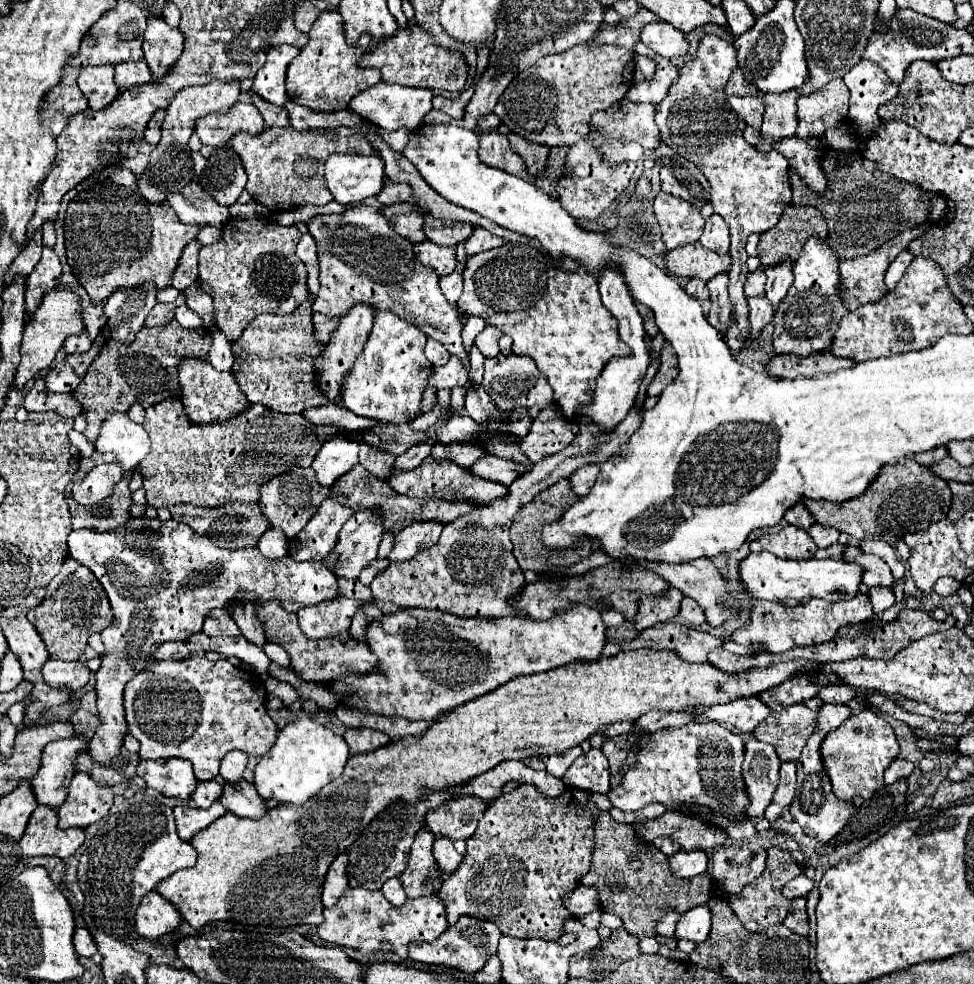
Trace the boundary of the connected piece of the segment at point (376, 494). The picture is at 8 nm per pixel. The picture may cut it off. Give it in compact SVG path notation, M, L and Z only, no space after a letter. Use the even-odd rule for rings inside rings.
M359 463L353 467L353 471L341 475L333 487L331 487L331 497L335 497L339 503L345 503L353 511L359 509L369 509L377 507L385 519L385 531L399 533L403 527L415 521L441 521L441 523L451 523L457 517L473 511L477 505L471 501L445 501L445 499L409 499L405 495L395 493L387 481L371 475L367 469L363 469Z

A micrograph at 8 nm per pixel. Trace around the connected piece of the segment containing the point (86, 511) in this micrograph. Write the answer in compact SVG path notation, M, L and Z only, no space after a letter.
M127 473L115 487L113 495L103 499L99 505L91 505L91 507L83 507L79 505L77 501L73 499L71 484L73 484L78 478L74 478L74 481L68 483L66 487L66 500L69 507L69 513L71 513L71 525L73 529L91 529L95 533L109 533L109 531L115 531L117 527L125 525L127 519L129 519L129 505L131 505L131 493L129 493L129 481L131 481L133 473Z

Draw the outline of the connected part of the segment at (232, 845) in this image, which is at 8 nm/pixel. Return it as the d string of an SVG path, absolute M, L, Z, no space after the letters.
M637 649L637 651L621 651L617 655L611 655L611 657L605 657L601 655L597 661L593 663L569 663L569 665L563 665L559 669L551 669L547 673L537 673L537 675L529 675L529 677L517 677L513 679L509 685L503 685L499 687L497 691L491 691L491 693L485 693L453 711L449 711L449 715L445 713L439 721L435 721L425 735L421 737L413 737L413 735L407 735L399 741L391 741L389 745L369 753L369 755L351 755L347 765L345 765L345 771L341 775L341 779L335 779L333 783L329 783L329 787L325 787L321 791L321 795L313 797L309 803L301 805L301 807L289 807L289 815L281 813L279 807L285 807L285 805L277 805L273 809L269 809L261 819L245 819L245 817L239 817L235 813L225 813L221 819L213 821L205 831L201 831L201 835L195 835L191 839L191 845L197 849L197 863L189 869L181 869L177 873L173 873L169 879L161 881L157 885L157 891L169 899L175 907L179 907L179 913L181 917L195 929L199 929L201 925L205 923L211 923L211 921L233 921L233 923L241 923L245 927L295 927L295 925L301 925L301 923L321 923L323 921L323 903L321 903L321 887L323 887L323 879L325 879L325 873L329 869L329 865L333 863L333 859L343 853L357 837L359 833L375 819L379 817L387 807L391 807L393 803L417 803L419 799L425 799L429 797L431 793L435 791L453 791L453 787L457 785L463 785L463 783L469 783L471 779L479 777L481 773L493 769L495 765L499 765L501 761L507 761L507 759L525 759L529 755L549 755L549 753L563 753L575 745L581 745L583 739L591 737L597 729L603 729L615 721L637 721L641 715L645 715L647 711L651 709L659 709L659 711L689 711L689 709L697 709L697 707L713 707L713 705L719 705L719 703L727 703L727 701L733 701L733 699L741 699L741 697L753 697L753 695L759 695L761 691L767 691L767 689L773 689L781 683L785 683L787 679L791 677L801 677L801 675L807 675L813 683L817 685L823 685L825 681L829 681L831 685L833 683L839 683L839 677L825 677L821 675L819 671L819 663L817 661L811 661L811 659L797 659L797 661L789 661L789 663L779 663L779 665L773 665L773 667L753 667L753 669L747 669L747 671L741 671L741 673L727 673L723 669L717 669L715 665L711 663L689 663L689 661L683 661L675 651L655 651L655 649Z

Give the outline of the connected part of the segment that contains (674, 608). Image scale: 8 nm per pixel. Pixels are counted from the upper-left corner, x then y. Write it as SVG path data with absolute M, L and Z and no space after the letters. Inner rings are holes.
M669 587L665 593L659 593L659 595L641 597L639 605L637 605L637 613L631 621L633 629L639 633L657 623L671 621L679 613L681 599L683 599L683 593L675 587Z

